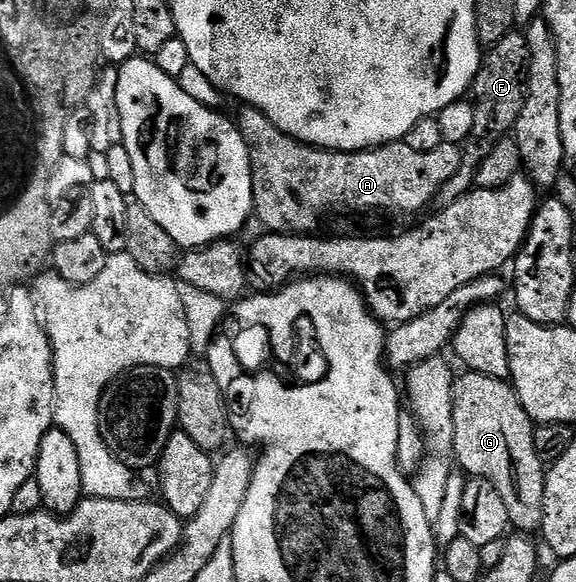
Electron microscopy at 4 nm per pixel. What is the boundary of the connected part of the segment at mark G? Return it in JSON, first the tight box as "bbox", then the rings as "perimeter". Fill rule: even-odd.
{"bbox":[453,370,547,533],"perimeter":[[[469,370],[463,373],[454,381],[453,459],[457,467],[459,464],[467,472],[467,477],[492,482],[500,498],[504,498],[504,506],[508,506],[511,525],[519,533],[533,533],[533,528],[535,531],[542,526],[547,474],[534,445],[536,424],[530,420],[520,398],[506,380]]]}

